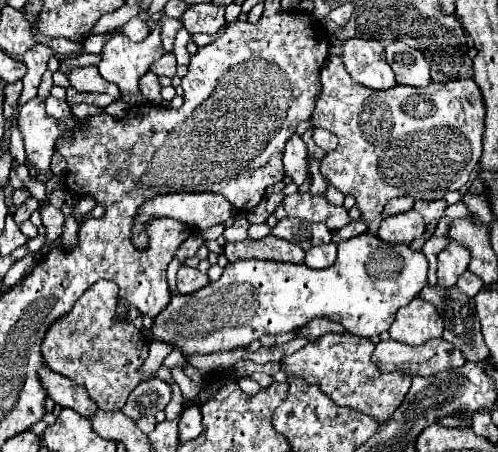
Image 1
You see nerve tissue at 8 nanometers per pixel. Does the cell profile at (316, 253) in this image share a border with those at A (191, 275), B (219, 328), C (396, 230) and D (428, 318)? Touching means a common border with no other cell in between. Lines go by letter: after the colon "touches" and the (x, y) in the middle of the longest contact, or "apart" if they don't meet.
A: apart
B: touches (327, 266)
C: apart
D: apart

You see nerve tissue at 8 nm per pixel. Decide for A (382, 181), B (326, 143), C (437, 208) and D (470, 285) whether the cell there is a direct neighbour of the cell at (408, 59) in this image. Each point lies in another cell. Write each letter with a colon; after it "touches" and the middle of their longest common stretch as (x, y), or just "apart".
A: touches (414, 86)
B: apart
C: apart
D: apart

